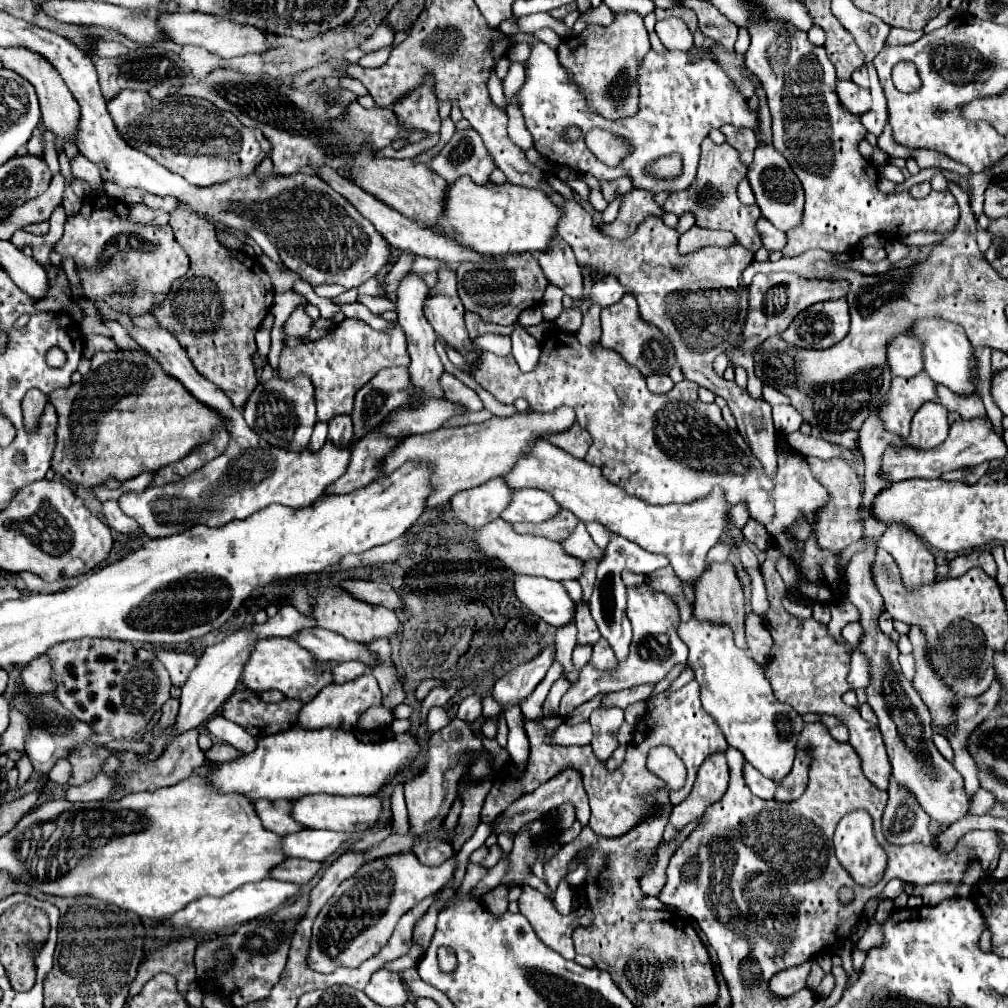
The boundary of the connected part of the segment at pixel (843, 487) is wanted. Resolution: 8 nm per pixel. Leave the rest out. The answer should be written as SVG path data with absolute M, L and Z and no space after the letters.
M808 457L806 461L812 469L812 475L830 493L828 503L824 507L820 507L814 515L816 543L818 543L818 547L836 553L862 537L862 519L860 519L860 511L858 511L860 509L860 479L858 479L856 471L841 458L824 461L824 459L816 459L816 457Z

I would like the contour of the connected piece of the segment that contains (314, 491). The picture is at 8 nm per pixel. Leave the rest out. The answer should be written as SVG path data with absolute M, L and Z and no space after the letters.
M136 325L130 327L128 333L142 349L148 349L162 363L168 375L182 381L182 385L188 391L192 391L192 395L198 401L218 407L218 411L226 419L226 429L232 435L232 443L228 443L226 451L210 463L206 463L202 469L194 471L192 475L174 483L166 483L162 487L148 487L144 491L122 493L122 497L118 499L120 509L128 517L136 519L138 525L150 537L166 537L176 531L182 531L184 527L192 527L192 523L208 523L208 527L220 527L220 523L244 519L272 503L304 507L304 503L312 503L316 495L322 495L330 483L334 483L336 479L340 479L340 475L346 473L356 441L338 447L328 439L324 447L316 453L310 447L302 451L288 451L278 447L278 451L274 451L244 423L242 413L232 407L230 399L192 367L190 359L186 357L186 351L180 347L172 333L168 333L162 327L144 329Z

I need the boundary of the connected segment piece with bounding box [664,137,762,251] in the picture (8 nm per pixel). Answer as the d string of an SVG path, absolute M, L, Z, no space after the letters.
M706 137L702 141L698 175L696 175L692 187L672 193L670 199L664 203L664 209L672 211L676 215L692 211L692 213L696 213L696 225L708 227L708 229L732 231L740 245L744 245L750 251L758 251L762 247L758 231L756 231L756 219L760 217L760 209L756 205L740 203L740 199L736 195L736 187L744 177L746 177L746 165L740 161L740 153L734 147L730 147L728 143L716 145L710 141L710 137Z

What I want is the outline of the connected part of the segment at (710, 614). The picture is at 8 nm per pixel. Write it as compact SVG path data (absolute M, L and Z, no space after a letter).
M730 561L724 563L710 563L700 579L696 579L696 603L694 603L694 615L698 619L708 619L708 621L718 621L718 623L728 623L734 631L736 645L746 647L744 641L744 619L746 619L746 601L742 593L742 583L738 581L736 569Z

